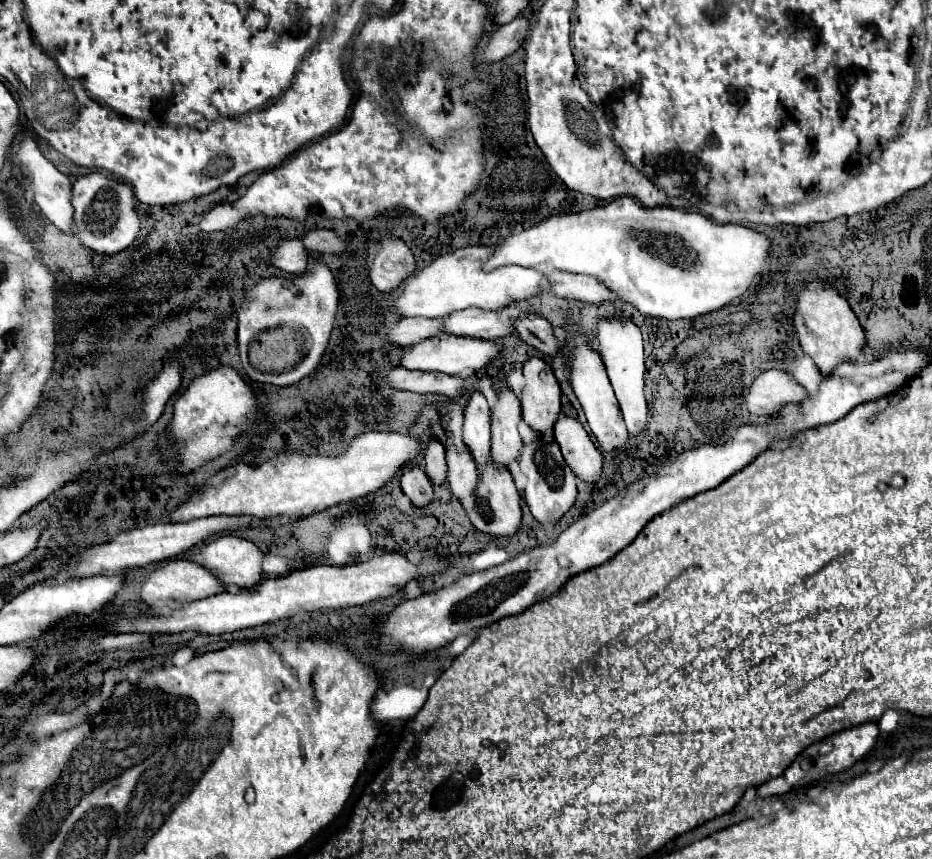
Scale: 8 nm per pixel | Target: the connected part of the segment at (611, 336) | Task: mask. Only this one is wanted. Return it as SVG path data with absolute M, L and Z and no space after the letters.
M600 318L598 320L598 346L600 356L604 360L608 378L616 392L620 410L626 420L626 428L630 434L638 434L646 428L648 422L648 402L644 398L644 346L642 346L642 332L632 320L618 320L618 318Z

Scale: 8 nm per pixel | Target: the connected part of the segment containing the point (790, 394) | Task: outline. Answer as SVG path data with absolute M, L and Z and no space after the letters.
M768 370L752 382L746 402L750 414L766 418L768 414L780 410L780 406L788 402L802 402L806 396L808 392L800 384L796 384L792 376L782 370Z

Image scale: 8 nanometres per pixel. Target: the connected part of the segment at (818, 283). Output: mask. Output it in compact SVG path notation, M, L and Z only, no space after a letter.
M814 278L810 284L814 284L814 288L808 288L808 284L800 286L798 300L794 304L794 328L802 350L812 356L822 374L830 374L832 368L842 360L858 358L864 346L864 330L850 304L836 292L830 282Z

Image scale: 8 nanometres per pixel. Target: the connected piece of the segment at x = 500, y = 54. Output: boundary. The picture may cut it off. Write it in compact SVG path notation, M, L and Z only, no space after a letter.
M514 18L510 24L500 26L488 40L488 44L478 52L476 64L500 62L512 52L516 52L528 34L528 20Z

